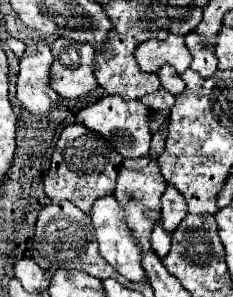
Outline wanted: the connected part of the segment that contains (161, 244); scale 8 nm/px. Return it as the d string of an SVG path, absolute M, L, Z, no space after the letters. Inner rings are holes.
M159 221L151 233L151 241L153 241L153 249L155 253L163 259L167 253L169 253L169 247L171 247L171 237L169 233L163 233L163 229L159 229Z

